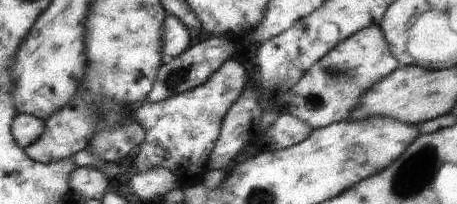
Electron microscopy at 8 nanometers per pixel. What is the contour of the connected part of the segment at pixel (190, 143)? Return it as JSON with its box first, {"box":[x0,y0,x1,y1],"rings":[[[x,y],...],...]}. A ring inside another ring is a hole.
{"box":[132,59,248,188],"rings":[[[230,59],[206,81],[195,89],[180,93],[165,101],[146,101],[133,107],[132,117],[147,131],[145,141],[140,145],[133,169],[149,171],[159,166],[176,175],[180,188],[200,182],[208,168],[207,162],[219,139],[221,125],[228,109],[242,94],[247,85],[248,71],[238,60]]]}

